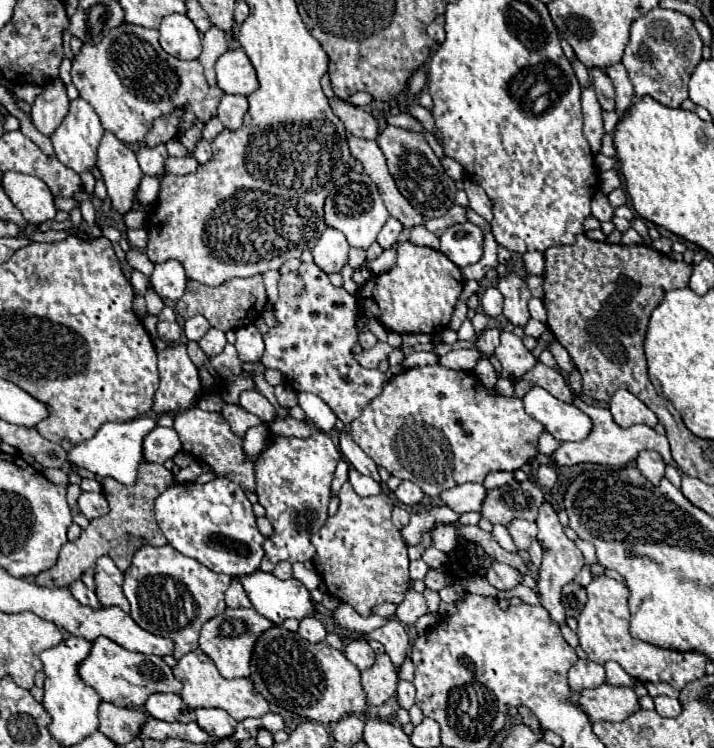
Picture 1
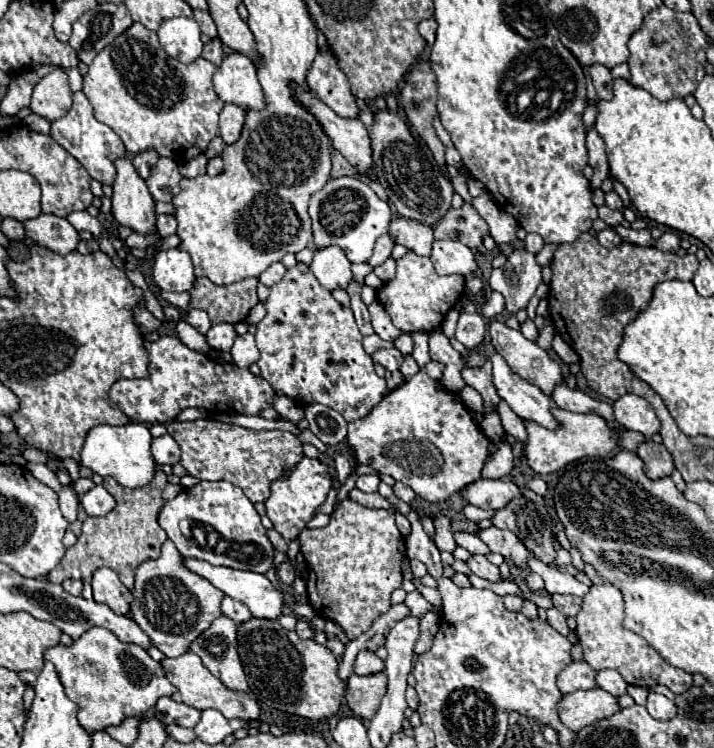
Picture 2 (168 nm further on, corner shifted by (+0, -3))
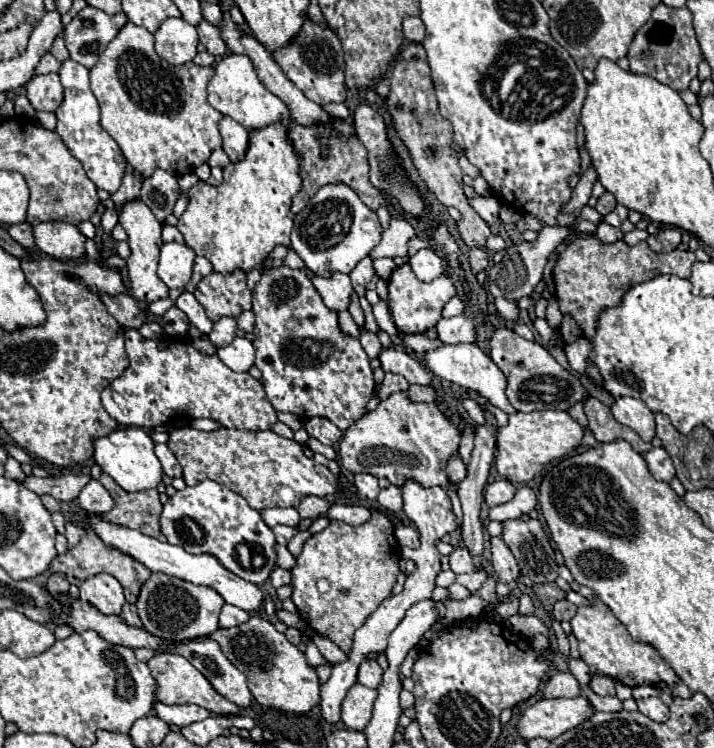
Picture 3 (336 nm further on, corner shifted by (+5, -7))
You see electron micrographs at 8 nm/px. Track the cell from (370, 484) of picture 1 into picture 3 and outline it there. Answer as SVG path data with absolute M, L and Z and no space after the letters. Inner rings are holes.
M354 474L354 486L358 488L358 496L364 500L376 500L380 492L378 478L372 474Z

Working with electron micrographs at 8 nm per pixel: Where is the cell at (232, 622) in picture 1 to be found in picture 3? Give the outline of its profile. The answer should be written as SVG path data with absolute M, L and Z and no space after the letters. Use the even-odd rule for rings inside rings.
M192 640L188 644L176 644L168 650L184 656L194 668L198 668L220 696L240 708L250 706L252 694L248 690L246 676L232 666L226 656L222 656L214 640Z

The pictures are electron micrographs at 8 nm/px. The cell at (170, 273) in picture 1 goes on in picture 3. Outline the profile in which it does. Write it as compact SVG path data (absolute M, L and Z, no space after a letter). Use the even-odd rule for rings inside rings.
M166 242L160 248L160 264L158 264L158 276L168 288L184 290L184 286L190 282L192 276L192 264L194 264L196 252L186 246L184 242Z

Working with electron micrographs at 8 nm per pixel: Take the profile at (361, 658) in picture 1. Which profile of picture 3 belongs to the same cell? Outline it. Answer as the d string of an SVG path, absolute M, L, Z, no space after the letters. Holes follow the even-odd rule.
M364 660L358 670L358 682L366 688L378 688L382 684L382 674L384 670L376 660Z

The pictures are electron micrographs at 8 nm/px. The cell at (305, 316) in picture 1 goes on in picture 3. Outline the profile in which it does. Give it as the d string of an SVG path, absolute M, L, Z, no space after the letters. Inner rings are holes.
M288 266L268 268L256 288L252 290L252 312L256 314L254 324L254 348L256 348L256 366L262 372L262 386L266 398L278 412L290 412L300 418L328 418L340 430L352 426L358 418L364 416L366 404L372 396L374 378L366 352L362 350L358 338L342 334L338 326L336 312L326 308L322 296L312 286L304 270L292 270Z

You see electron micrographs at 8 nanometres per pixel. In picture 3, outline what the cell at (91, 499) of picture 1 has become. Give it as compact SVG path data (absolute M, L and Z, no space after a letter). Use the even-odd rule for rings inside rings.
M90 480L82 488L82 492L78 496L78 504L80 504L80 508L86 508L86 512L98 512L98 514L106 514L114 508L112 496L98 480Z

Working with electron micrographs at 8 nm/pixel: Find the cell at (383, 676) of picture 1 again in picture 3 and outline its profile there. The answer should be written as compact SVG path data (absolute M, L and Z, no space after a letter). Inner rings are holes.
M354 684L342 702L342 722L350 730L364 730L372 718L372 706L378 692L362 684Z

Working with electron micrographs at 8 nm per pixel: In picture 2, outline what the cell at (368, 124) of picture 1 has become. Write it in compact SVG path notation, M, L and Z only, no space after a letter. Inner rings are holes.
M329 48L319 50L319 56L307 74L307 84L311 92L341 118L359 118L359 108L349 90L347 76L339 70Z

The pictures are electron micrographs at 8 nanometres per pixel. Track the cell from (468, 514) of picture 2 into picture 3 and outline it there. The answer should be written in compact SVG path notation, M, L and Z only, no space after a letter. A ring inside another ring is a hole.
M522 486L522 488L518 488L514 500L490 508L488 518L504 522L504 520L512 520L512 518L522 518L534 508L536 508L536 494L532 492L532 488Z

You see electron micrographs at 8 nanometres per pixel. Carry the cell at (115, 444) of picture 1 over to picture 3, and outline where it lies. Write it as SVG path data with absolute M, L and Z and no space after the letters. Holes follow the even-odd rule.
M130 426L114 430L110 436L98 438L94 442L94 460L102 466L106 474L110 474L126 492L140 492L148 488L156 488L162 482L162 464L154 454L154 442L150 434L142 428Z

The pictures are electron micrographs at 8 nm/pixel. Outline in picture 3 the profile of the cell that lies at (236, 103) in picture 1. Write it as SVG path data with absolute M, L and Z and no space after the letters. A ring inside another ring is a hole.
M224 116L220 122L220 134L224 138L224 152L228 154L230 162L244 160L246 150L248 150L250 132L242 124L238 124L236 120Z

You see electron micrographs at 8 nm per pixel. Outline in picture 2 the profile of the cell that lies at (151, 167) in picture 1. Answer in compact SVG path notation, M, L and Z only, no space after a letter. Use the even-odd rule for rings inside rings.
M161 158L153 168L151 176L147 178L149 192L155 200L159 202L171 202L173 196L179 194L179 168L175 160L171 158Z

